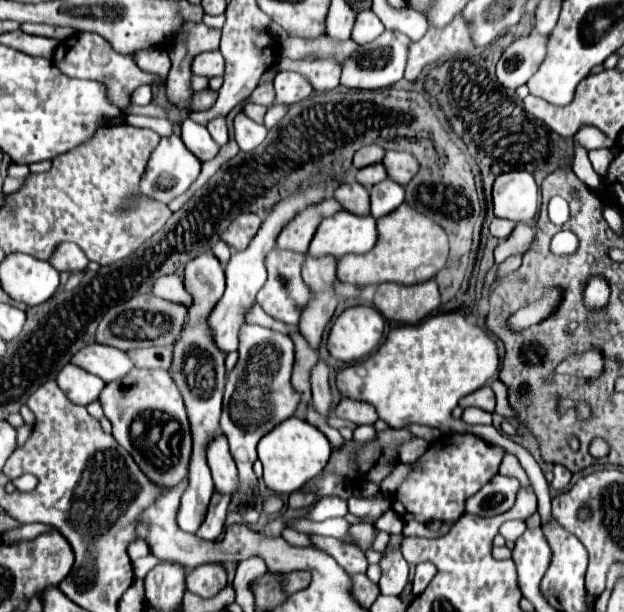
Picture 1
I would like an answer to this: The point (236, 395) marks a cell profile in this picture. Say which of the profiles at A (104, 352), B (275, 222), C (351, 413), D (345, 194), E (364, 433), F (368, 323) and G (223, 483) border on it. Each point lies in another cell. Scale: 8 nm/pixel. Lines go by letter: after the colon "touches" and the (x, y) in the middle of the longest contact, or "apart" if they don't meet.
A: apart
B: touches (237, 338)
C: apart
D: apart
E: apart
F: apart
G: touches (232, 458)

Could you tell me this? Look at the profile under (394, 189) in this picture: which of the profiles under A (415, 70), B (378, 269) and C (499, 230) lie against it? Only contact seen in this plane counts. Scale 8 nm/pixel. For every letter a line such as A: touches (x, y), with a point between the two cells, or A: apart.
A: apart
B: touches (392, 211)
C: apart

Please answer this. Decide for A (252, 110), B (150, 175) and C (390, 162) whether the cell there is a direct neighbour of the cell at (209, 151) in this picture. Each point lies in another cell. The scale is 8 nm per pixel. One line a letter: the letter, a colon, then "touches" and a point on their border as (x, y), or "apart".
A: apart
B: touches (189, 150)
C: apart

